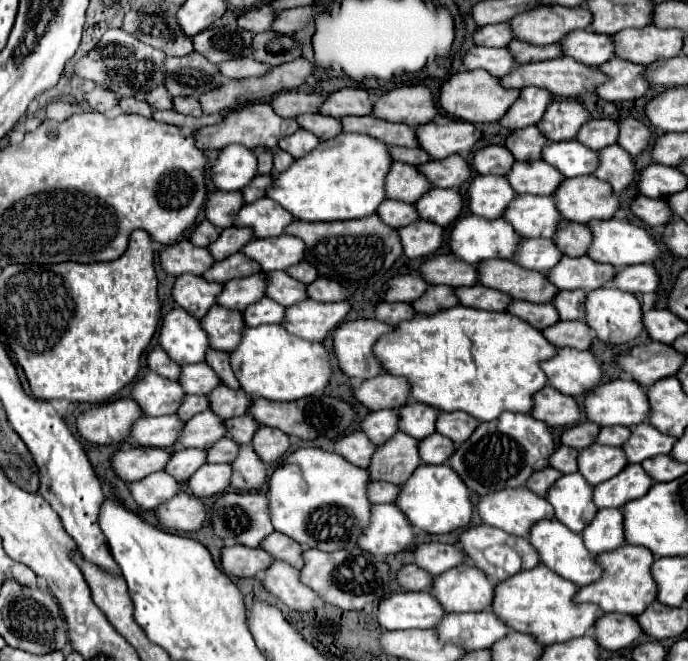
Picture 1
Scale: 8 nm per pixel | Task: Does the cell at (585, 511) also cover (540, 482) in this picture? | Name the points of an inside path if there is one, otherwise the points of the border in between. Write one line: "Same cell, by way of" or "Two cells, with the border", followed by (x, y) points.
Two cells, with the border (545, 497), (547, 496), (547, 491), (554, 486), (555, 481), (564, 474)

